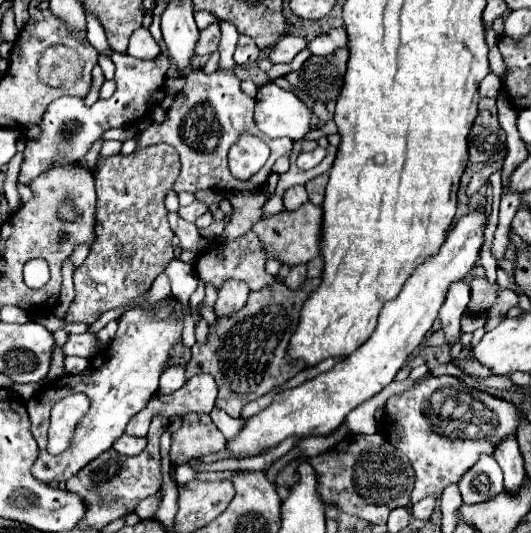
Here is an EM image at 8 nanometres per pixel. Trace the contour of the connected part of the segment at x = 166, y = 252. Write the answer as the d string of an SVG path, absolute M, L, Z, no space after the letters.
M168 144L140 148L128 156L116 154L96 160L94 182L98 194L96 240L84 264L74 272L76 298L64 322L96 322L106 310L140 300L154 278L174 258L174 232L166 220L164 196L180 174L179 155Z

